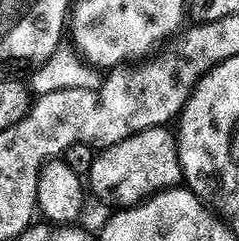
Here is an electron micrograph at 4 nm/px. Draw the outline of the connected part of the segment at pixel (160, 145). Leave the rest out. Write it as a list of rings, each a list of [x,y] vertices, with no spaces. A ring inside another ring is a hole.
[[[164,127],[148,129],[103,150],[104,158],[97,163],[96,170],[92,173],[91,192],[100,193],[101,199],[108,205],[135,207],[153,196],[154,190],[163,190],[164,176],[167,175],[168,169],[175,170],[180,163],[177,138],[173,134],[171,137],[166,130]],[[151,181],[153,189],[148,186]]]

